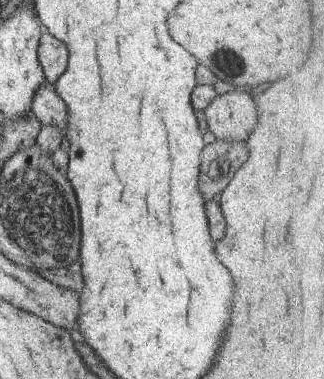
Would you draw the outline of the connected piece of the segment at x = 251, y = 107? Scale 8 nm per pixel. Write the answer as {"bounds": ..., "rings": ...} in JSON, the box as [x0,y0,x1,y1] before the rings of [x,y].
{"bounds":[204,90,257,142],"rings":[[[239,90],[217,95],[204,111],[211,132],[227,142],[247,140],[257,124],[255,100]]]}

